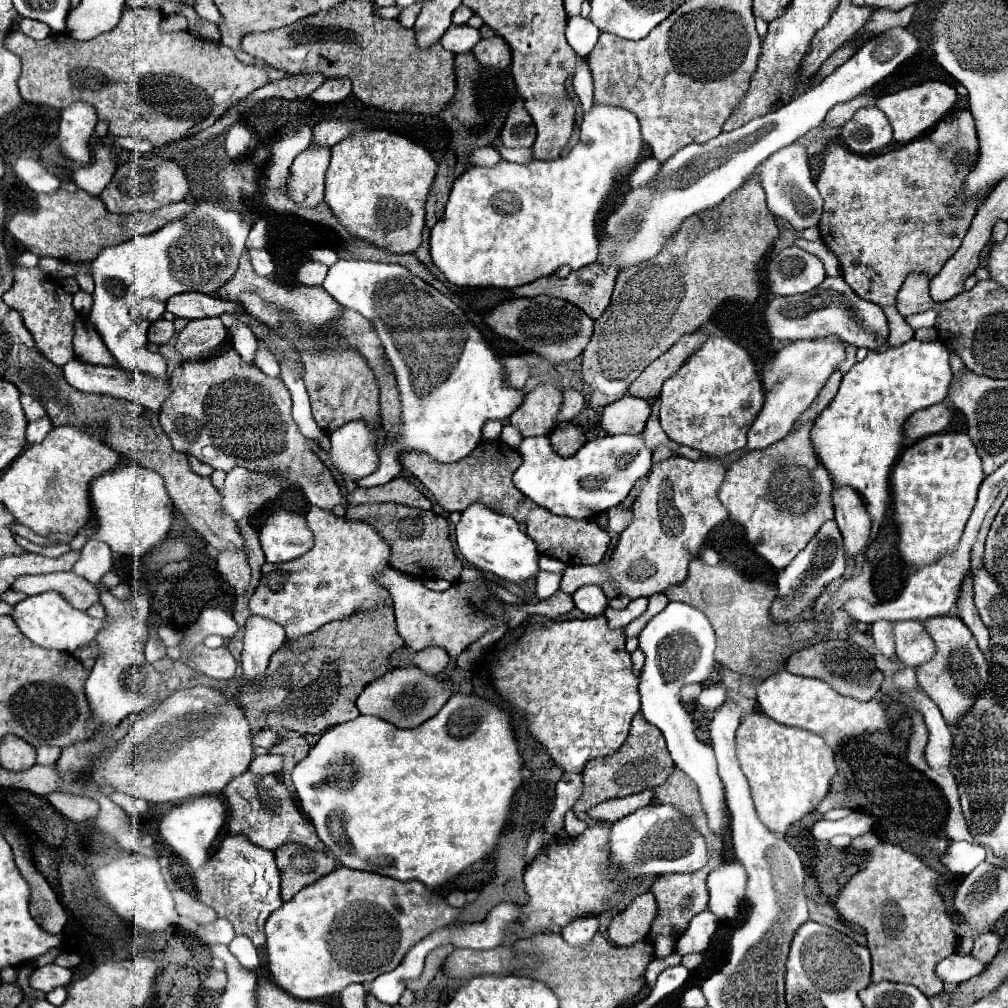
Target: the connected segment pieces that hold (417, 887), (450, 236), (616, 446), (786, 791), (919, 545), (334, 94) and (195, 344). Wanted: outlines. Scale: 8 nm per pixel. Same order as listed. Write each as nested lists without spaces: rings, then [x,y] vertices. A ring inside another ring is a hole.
[[[338,866],[334,872],[320,878],[320,882],[300,890],[290,902],[284,902],[284,906],[276,910],[272,918],[268,918],[266,950],[272,980],[298,1000],[316,1000],[338,994],[354,982],[372,982],[380,974],[394,970],[416,942],[434,930],[452,924],[456,914],[458,908],[452,908],[440,894],[432,890],[428,892],[422,882],[398,882],[374,872],[360,872]]]
[[[594,104],[590,112],[584,114],[582,120],[582,134],[580,134],[580,142],[570,150],[568,156],[560,156],[556,160],[532,160],[530,164],[512,164],[512,162],[500,162],[494,168],[482,168],[482,166],[472,166],[468,168],[456,182],[450,194],[450,200],[446,204],[444,216],[442,220],[438,220],[438,224],[432,230],[430,236],[430,252],[432,252],[432,260],[434,264],[444,272],[444,276],[448,278],[448,282],[456,284],[456,286],[470,286],[470,288],[482,288],[482,286],[496,286],[496,288],[518,288],[524,284],[530,284],[538,278],[550,276],[554,274],[560,266],[568,264],[572,270],[580,268],[580,266],[588,266],[592,262],[596,262],[598,258],[598,230],[596,230],[596,222],[598,222],[598,214],[602,210],[602,204],[606,200],[606,196],[612,194],[612,190],[618,186],[618,180],[628,178],[630,172],[634,170],[640,152],[644,148],[644,140],[642,140],[642,132],[640,132],[640,124],[638,118],[620,106],[608,106],[608,104]]]
[[[602,436],[586,442],[574,456],[560,456],[554,452],[552,444],[546,444],[546,452],[538,452],[530,462],[522,462],[520,468],[514,473],[514,486],[528,496],[538,506],[550,510],[552,514],[565,516],[566,518],[596,518],[598,514],[622,504],[634,484],[648,474],[652,466],[652,452],[644,446],[644,436]]]
[[[752,712],[740,722],[736,752],[748,778],[758,818],[776,834],[784,834],[804,814],[814,812],[828,794],[830,780],[836,774],[834,752],[818,734],[778,724],[762,712]]]
[[[964,432],[934,434],[934,436],[928,436],[924,440],[910,444],[902,452],[900,460],[896,462],[892,470],[890,484],[892,484],[892,494],[894,494],[892,510],[894,510],[896,524],[898,524],[898,550],[906,562],[914,564],[916,568],[922,568],[958,544],[964,532],[964,526],[972,514],[972,508],[976,504],[978,486],[982,484],[982,480],[984,480],[982,460],[976,452],[974,442]]]
[[[328,78],[318,90],[312,92],[312,98],[320,104],[336,104],[342,102],[352,92],[352,84],[348,78]]]
[[[220,318],[190,320],[176,338],[176,348],[184,362],[204,360],[216,354],[220,344],[226,340],[226,328]]]

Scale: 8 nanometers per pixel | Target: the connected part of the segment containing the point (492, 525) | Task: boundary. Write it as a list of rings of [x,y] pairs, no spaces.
[[[472,504],[468,510],[462,512],[462,520],[456,526],[456,544],[462,550],[462,556],[472,566],[484,572],[492,572],[506,582],[522,584],[534,578],[540,570],[540,554],[532,538],[520,532],[518,523],[513,518],[490,512],[484,504]]]

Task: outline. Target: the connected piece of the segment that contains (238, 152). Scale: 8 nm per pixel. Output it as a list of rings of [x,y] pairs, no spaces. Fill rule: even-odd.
[[[230,130],[228,132],[228,156],[242,156],[246,150],[252,150],[252,132],[244,130]]]

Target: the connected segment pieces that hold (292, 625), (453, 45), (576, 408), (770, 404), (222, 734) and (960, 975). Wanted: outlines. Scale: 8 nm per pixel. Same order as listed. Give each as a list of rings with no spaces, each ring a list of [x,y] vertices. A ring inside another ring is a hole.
[[[314,506],[306,514],[306,522],[314,534],[314,548],[290,562],[266,562],[260,584],[250,600],[250,604],[256,604],[254,610],[264,610],[266,604],[266,618],[280,622],[290,640],[354,612],[382,608],[390,596],[388,590],[376,582],[376,576],[390,568],[390,546],[374,526]]]
[[[466,24],[450,26],[442,36],[442,46],[454,54],[460,54],[460,52],[470,52],[478,40],[480,40],[480,30],[470,28]]]
[[[566,390],[564,392],[564,404],[560,408],[560,422],[572,420],[582,408],[584,408],[584,396],[576,390]]]
[[[820,338],[820,340],[796,340],[784,350],[776,352],[776,356],[764,366],[762,370],[762,382],[766,390],[766,404],[758,418],[754,420],[750,432],[748,432],[748,450],[762,450],[792,430],[794,422],[800,418],[800,414],[816,400],[818,392],[826,384],[828,376],[840,366],[840,362],[846,358],[844,344],[836,338]]]
[[[192,686],[170,694],[158,704],[154,712],[140,716],[128,734],[114,748],[102,752],[90,768],[90,778],[98,788],[114,788],[118,792],[142,798],[152,804],[180,802],[186,798],[196,798],[204,794],[218,796],[228,786],[228,782],[244,774],[254,758],[252,732],[246,720],[244,708],[226,698],[220,690],[208,686]]]
[[[952,954],[948,956],[946,960],[942,960],[938,966],[936,966],[936,974],[944,980],[944,984],[960,984],[960,982],[966,982],[974,976],[978,976],[988,964],[980,962],[978,958],[972,958],[970,954],[968,956],[962,956],[962,954]]]

